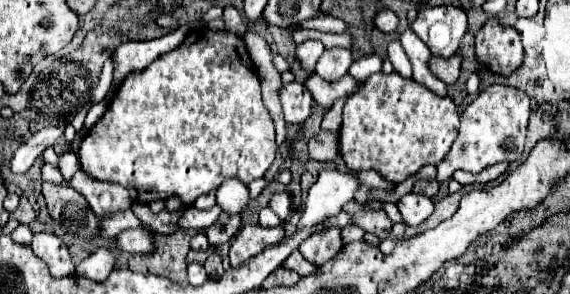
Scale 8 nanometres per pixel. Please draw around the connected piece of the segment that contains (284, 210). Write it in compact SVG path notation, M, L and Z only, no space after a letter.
M279 194L275 198L269 200L269 208L275 210L275 214L279 214L279 218L285 222L287 216L291 214L291 198L279 198Z

